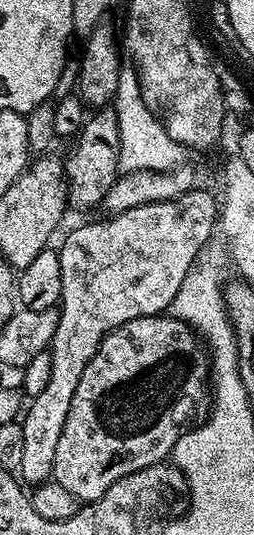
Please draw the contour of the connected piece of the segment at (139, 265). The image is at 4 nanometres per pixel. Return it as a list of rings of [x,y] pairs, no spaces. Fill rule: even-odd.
[[[196,189],[186,191],[184,195],[169,201],[137,205],[133,209],[122,211],[120,215],[106,217],[107,219],[101,220],[100,223],[83,223],[76,231],[71,231],[64,237],[63,247],[58,248],[63,297],[57,307],[57,333],[53,333],[49,348],[53,357],[53,370],[49,385],[45,385],[44,391],[34,395],[28,402],[31,403],[28,407],[26,404],[25,414],[21,419],[25,446],[17,475],[24,484],[38,485],[52,478],[57,457],[57,441],[61,441],[61,429],[65,429],[65,417],[69,413],[69,405],[73,405],[77,381],[81,381],[85,365],[93,361],[93,353],[97,353],[103,338],[113,329],[137,317],[158,315],[170,308],[173,297],[177,297],[177,289],[181,289],[181,281],[185,281],[199,251],[212,241],[216,234],[220,208],[220,204],[215,204],[215,199],[209,192]]]

